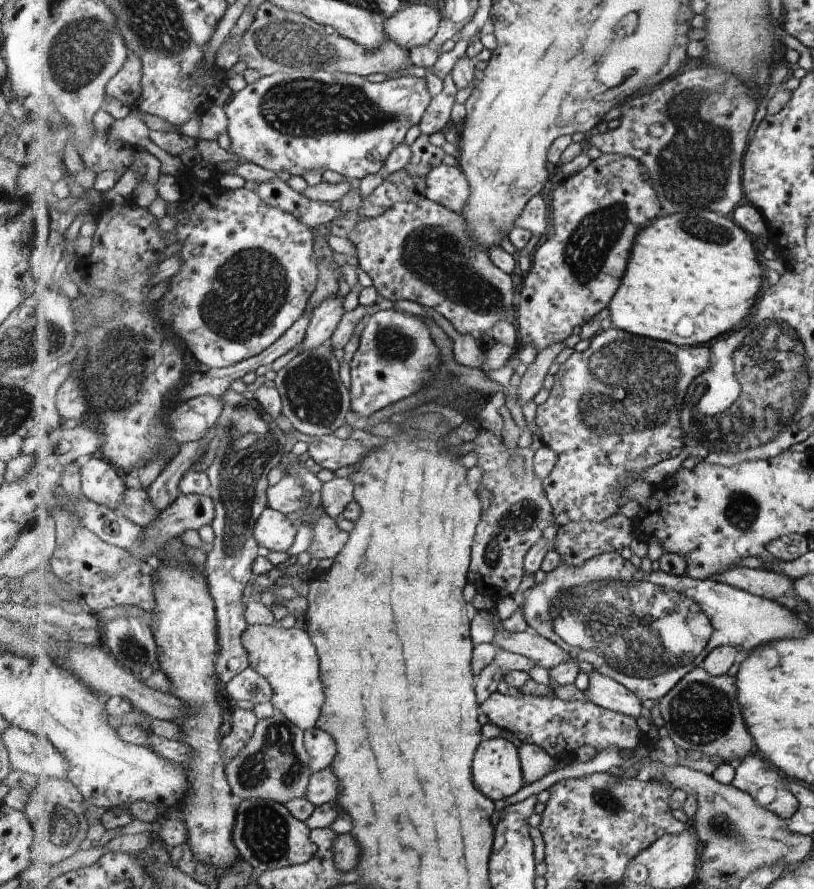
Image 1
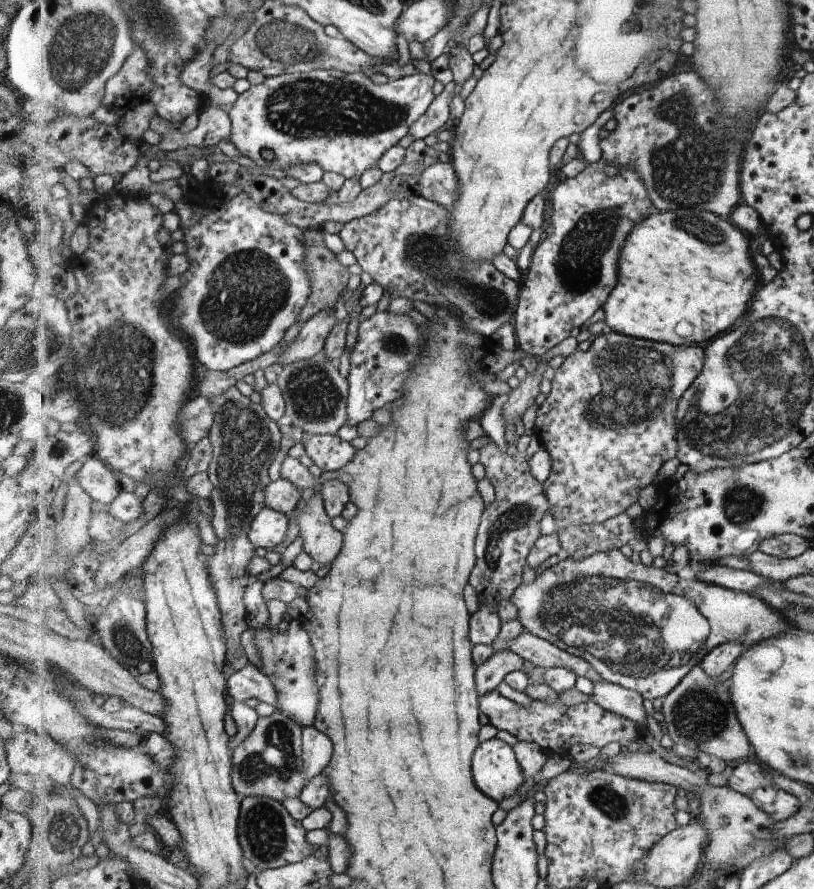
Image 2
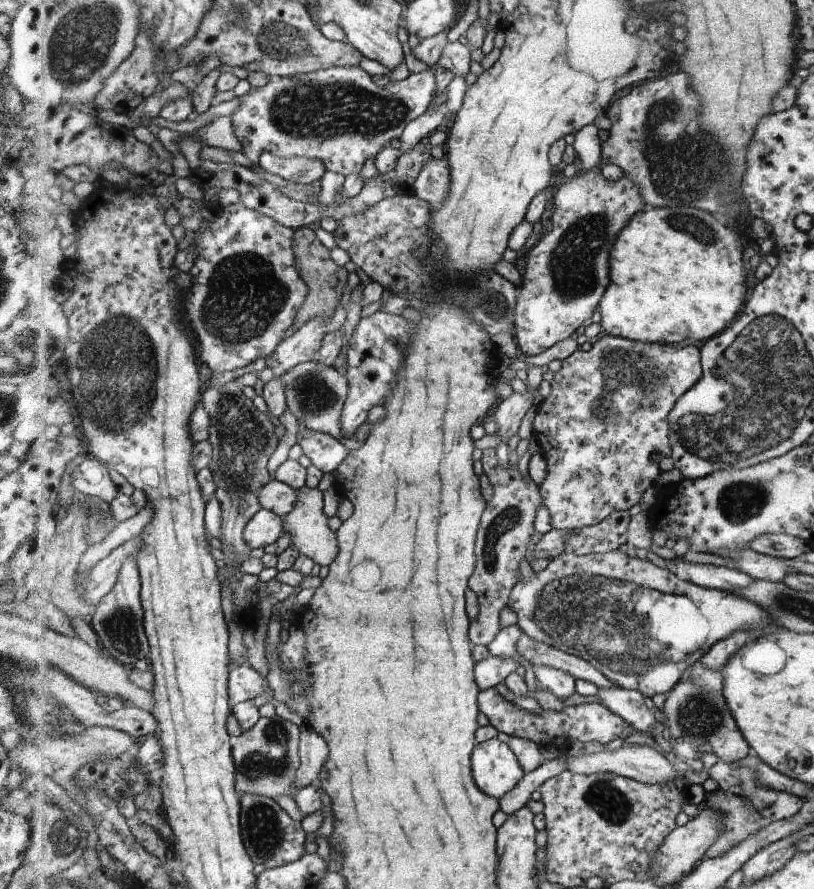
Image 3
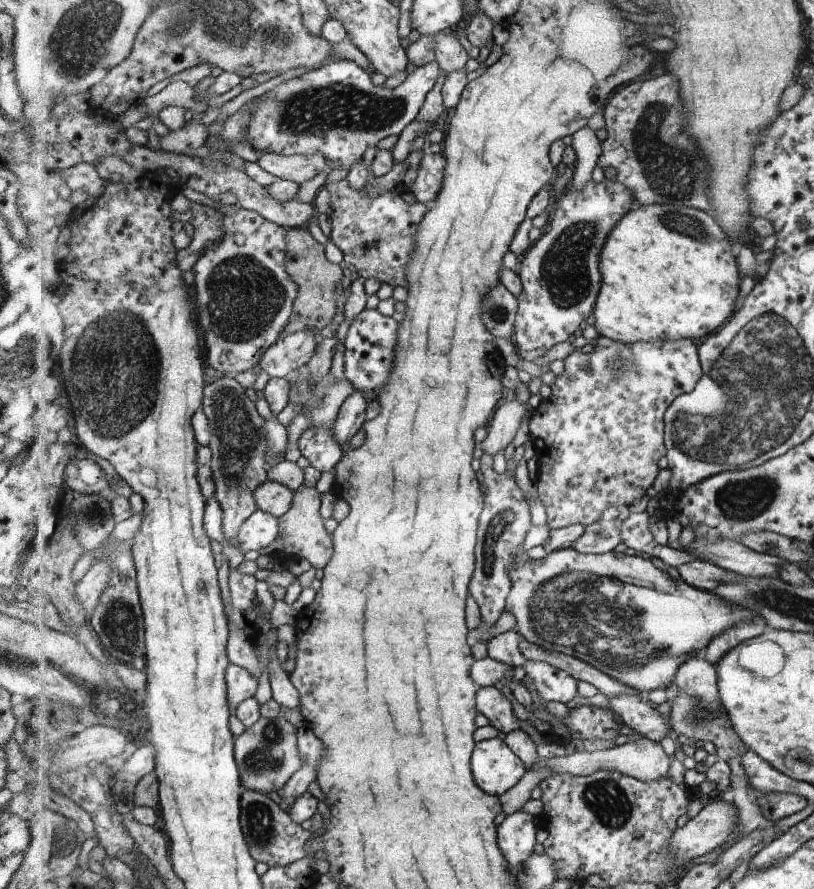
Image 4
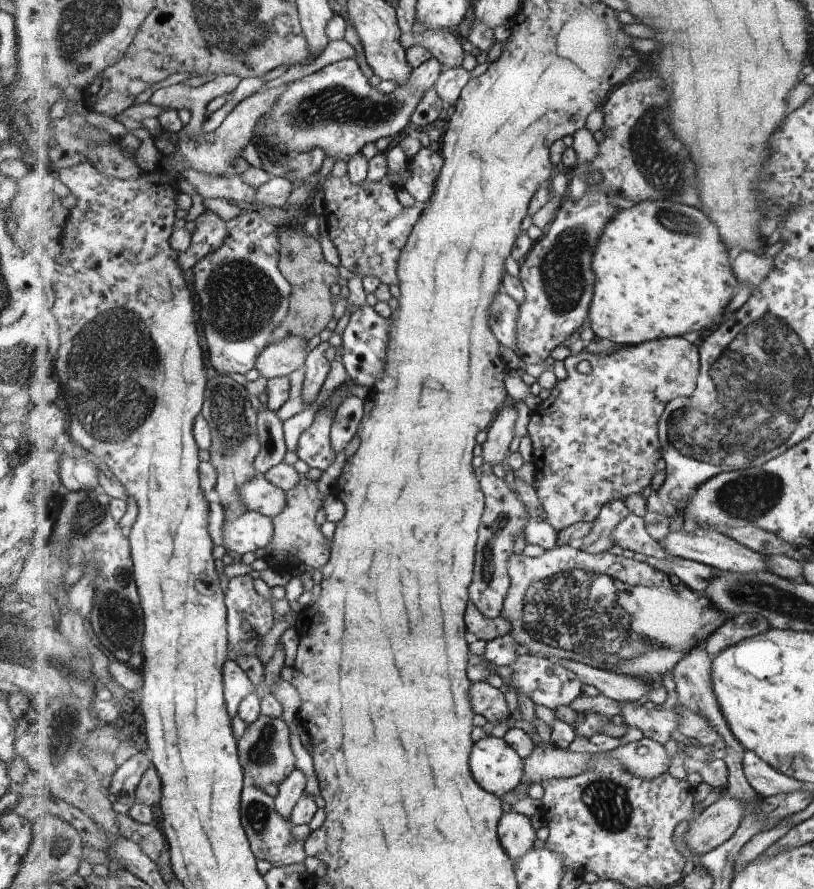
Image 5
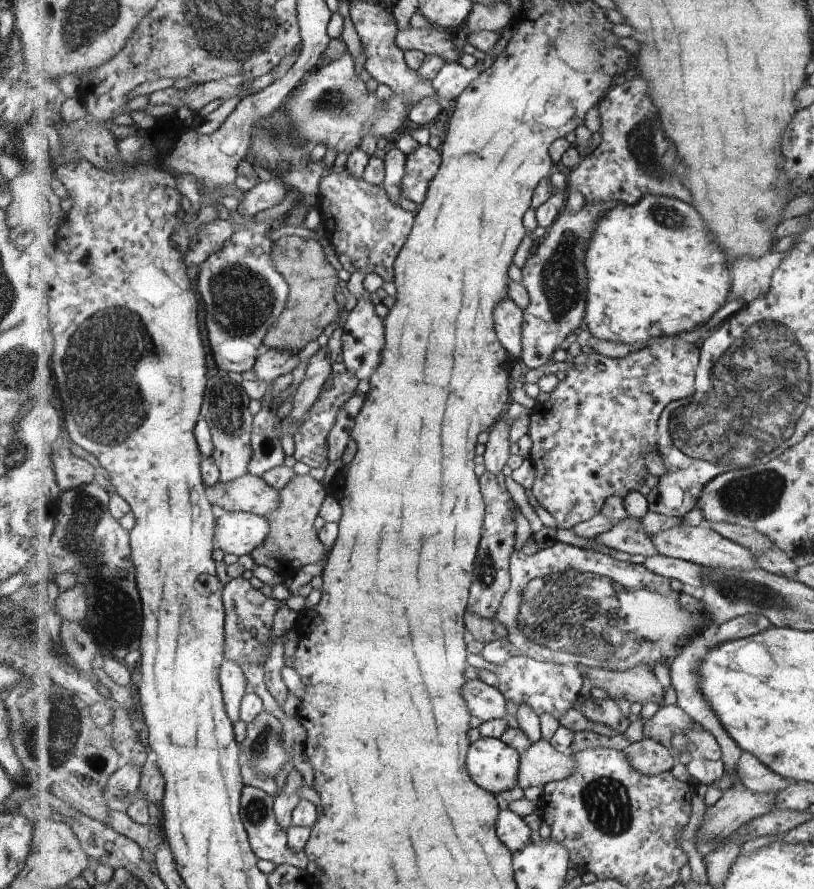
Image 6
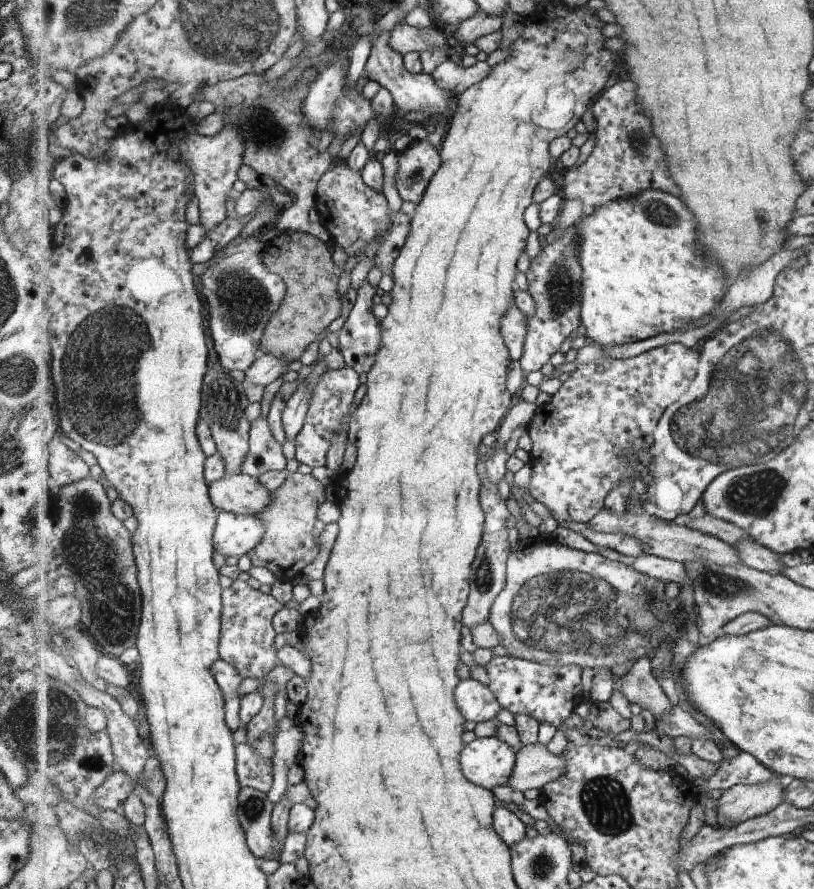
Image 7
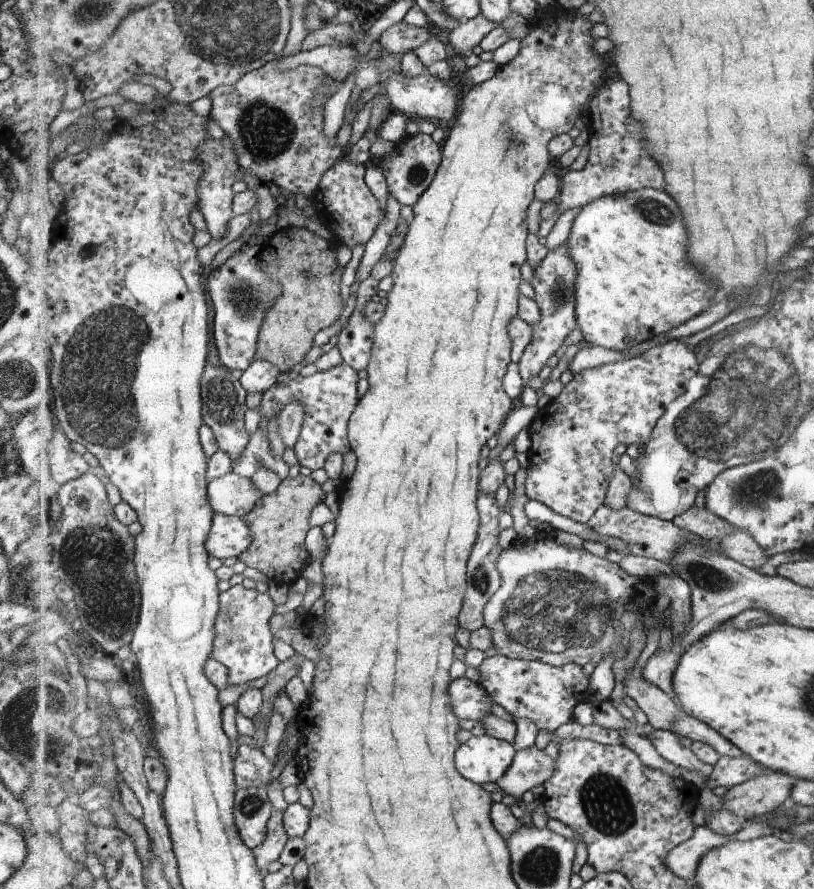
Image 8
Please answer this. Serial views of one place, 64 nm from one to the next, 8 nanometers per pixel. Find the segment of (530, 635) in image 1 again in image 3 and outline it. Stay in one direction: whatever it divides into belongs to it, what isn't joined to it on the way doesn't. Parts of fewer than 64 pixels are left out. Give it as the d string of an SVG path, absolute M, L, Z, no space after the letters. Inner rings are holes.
M525 634L519 640L520 654L532 665L546 665L572 674L576 680L582 679L595 684L599 689L613 689L616 685L583 657L553 648L546 643L533 641Z

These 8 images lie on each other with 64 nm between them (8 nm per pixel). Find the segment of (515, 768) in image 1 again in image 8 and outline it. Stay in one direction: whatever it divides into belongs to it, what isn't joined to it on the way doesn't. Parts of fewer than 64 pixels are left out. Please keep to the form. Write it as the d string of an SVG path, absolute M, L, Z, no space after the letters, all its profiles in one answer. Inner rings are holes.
M491 735L474 736L457 751L457 768L477 785L498 783L513 766L517 753L506 740Z

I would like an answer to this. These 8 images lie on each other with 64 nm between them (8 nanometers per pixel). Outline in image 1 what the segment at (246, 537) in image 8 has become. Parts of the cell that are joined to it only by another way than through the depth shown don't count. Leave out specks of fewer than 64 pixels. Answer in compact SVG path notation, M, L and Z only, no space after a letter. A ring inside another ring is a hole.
M268 507L260 520L257 520L254 540L269 551L286 552L293 546L295 534L291 520L285 514Z

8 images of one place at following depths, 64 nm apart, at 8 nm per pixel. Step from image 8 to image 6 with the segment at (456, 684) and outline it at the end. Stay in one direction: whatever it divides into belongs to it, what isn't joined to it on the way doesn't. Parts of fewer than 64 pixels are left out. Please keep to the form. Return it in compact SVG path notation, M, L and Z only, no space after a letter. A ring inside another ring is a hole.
M479 679L465 684L464 694L465 700L468 701L469 712L482 722L501 719L507 714L504 693Z

